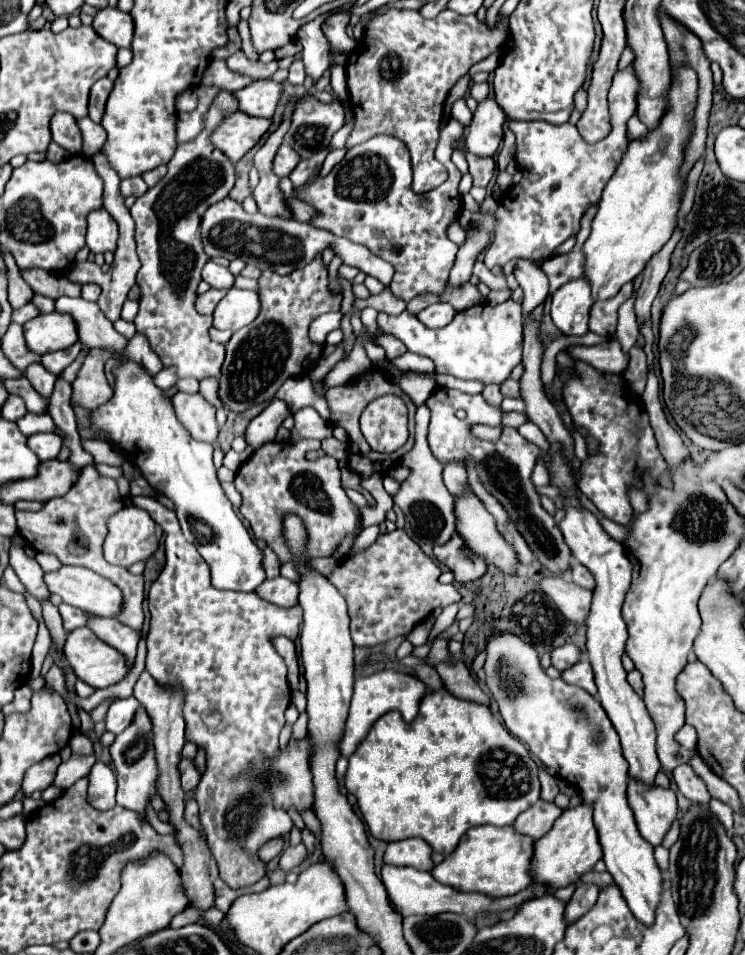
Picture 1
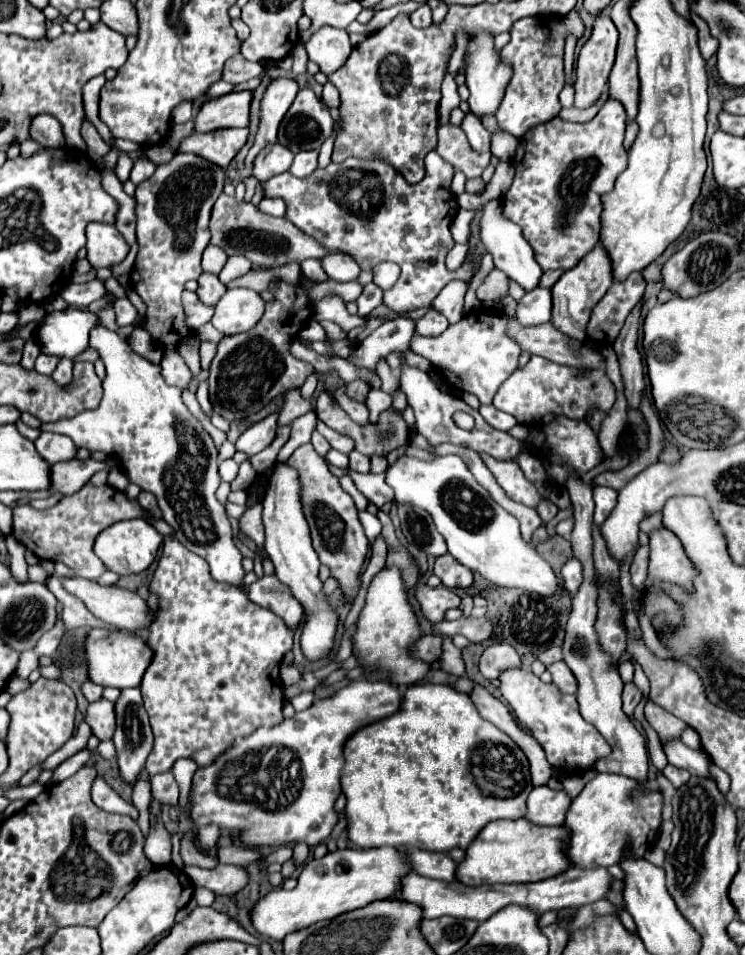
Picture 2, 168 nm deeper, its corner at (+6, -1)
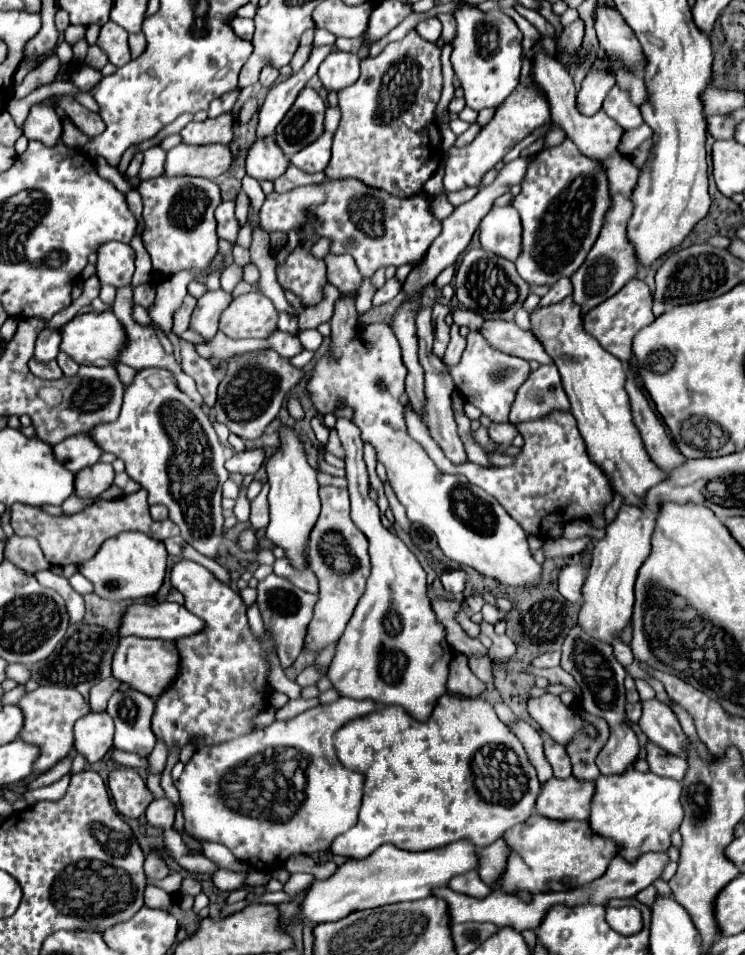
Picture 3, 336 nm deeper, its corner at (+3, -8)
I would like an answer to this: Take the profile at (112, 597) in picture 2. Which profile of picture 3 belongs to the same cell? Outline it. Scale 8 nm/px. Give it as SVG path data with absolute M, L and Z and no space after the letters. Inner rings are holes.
M162 602L154 606L132 604L122 618L120 636L160 638L174 642L200 632L200 628L204 626L204 620L200 620L176 602Z

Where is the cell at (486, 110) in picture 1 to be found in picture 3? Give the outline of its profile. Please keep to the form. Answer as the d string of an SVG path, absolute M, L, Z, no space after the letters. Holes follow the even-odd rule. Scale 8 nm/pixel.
M468 2L452 12L456 20L456 36L452 44L452 66L462 82L466 104L474 110L500 106L518 86L522 66L522 32L516 22L502 10L480 12Z

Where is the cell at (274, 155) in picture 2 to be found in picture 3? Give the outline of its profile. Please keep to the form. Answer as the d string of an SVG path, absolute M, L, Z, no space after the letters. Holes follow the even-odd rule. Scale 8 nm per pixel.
M274 136L256 138L248 148L246 156L246 172L256 180L276 180L290 166L284 152L276 144Z

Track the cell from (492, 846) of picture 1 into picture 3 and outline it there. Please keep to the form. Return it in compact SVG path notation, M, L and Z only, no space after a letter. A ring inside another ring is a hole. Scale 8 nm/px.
M532 814L524 824L512 826L504 838L512 850L506 872L500 880L504 892L520 888L538 894L588 886L608 870L608 864L620 850L614 840L596 836L588 820L548 820L540 814Z

